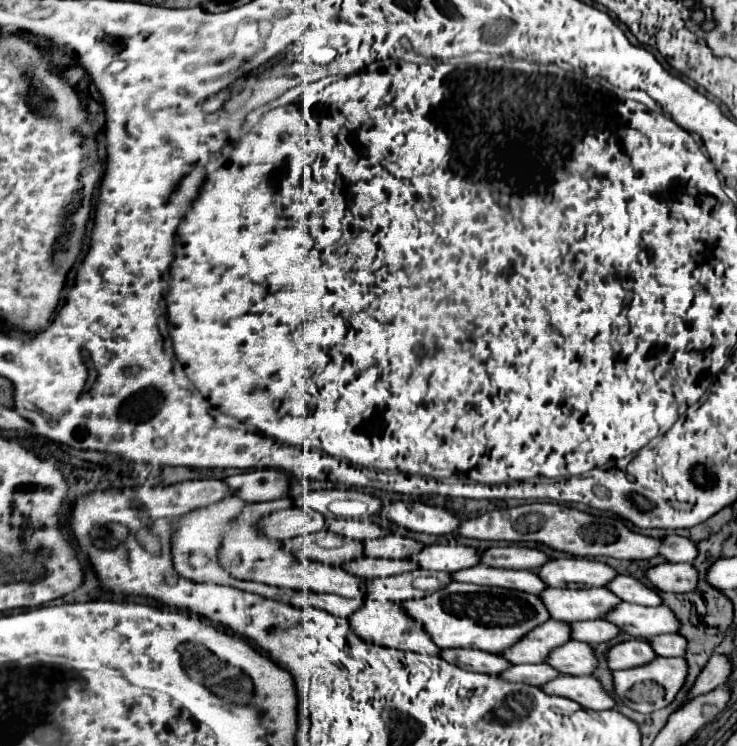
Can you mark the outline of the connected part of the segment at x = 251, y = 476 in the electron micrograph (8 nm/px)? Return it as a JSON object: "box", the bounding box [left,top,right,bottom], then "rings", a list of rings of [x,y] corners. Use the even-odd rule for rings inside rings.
{"box":[226,468,288,502],"rings":[[[272,468],[252,470],[236,476],[228,476],[226,484],[234,488],[234,496],[250,502],[266,502],[282,498],[288,490],[288,474]]]}

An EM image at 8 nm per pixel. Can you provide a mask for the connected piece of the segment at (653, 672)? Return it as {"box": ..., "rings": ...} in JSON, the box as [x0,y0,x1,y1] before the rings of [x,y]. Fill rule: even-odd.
{"box":[612,658,686,714],"rings":[[[654,658],[650,664],[642,664],[642,668],[628,668],[628,670],[614,670],[612,682],[614,682],[614,700],[636,710],[642,714],[650,714],[666,704],[672,702],[672,698],[678,694],[678,690],[684,684],[686,678],[686,662],[682,658]]]}

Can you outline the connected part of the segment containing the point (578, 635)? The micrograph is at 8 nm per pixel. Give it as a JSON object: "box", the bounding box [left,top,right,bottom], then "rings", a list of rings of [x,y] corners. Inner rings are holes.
{"box":[570,620,620,644],"rings":[[[586,620],[570,624],[570,640],[582,640],[588,644],[606,642],[616,634],[620,634],[620,628],[606,620]]]}

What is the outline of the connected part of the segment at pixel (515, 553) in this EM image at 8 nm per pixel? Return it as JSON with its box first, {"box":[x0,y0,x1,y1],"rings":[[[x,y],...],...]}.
{"box":[480,546,546,570],"rings":[[[494,546],[480,552],[480,564],[492,568],[510,568],[510,570],[536,570],[546,560],[544,552],[526,546]]]}

